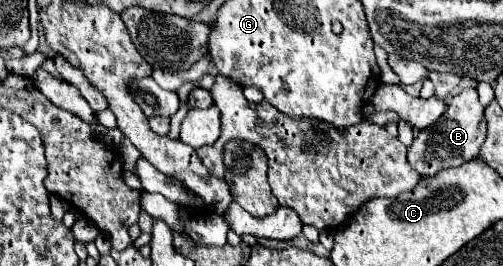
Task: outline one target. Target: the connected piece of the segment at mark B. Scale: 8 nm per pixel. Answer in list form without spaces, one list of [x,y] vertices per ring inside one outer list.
[[[473,87],[463,89],[461,93],[457,93],[451,99],[445,113],[439,117],[439,123],[435,123],[429,129],[423,129],[415,137],[413,145],[409,147],[407,161],[413,165],[413,169],[421,177],[425,177],[425,175],[431,177],[431,175],[439,173],[441,169],[459,167],[459,165],[475,159],[479,153],[479,147],[485,139],[485,131],[479,131],[483,121],[485,121],[485,107],[479,103],[477,89],[473,89]]]

